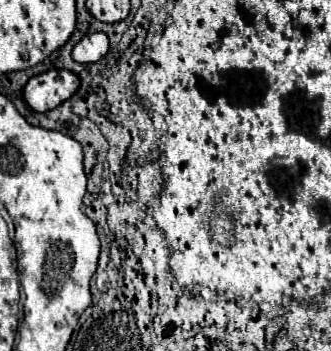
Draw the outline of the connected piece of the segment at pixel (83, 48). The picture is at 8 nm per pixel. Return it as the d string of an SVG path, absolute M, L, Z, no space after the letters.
M95 32L91 36L85 36L81 42L73 48L73 60L81 64L91 64L101 60L109 52L109 38L103 32Z

